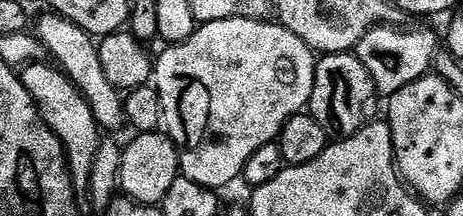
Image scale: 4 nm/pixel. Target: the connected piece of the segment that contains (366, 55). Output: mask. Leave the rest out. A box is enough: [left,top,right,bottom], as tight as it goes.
[355,26,439,97]

